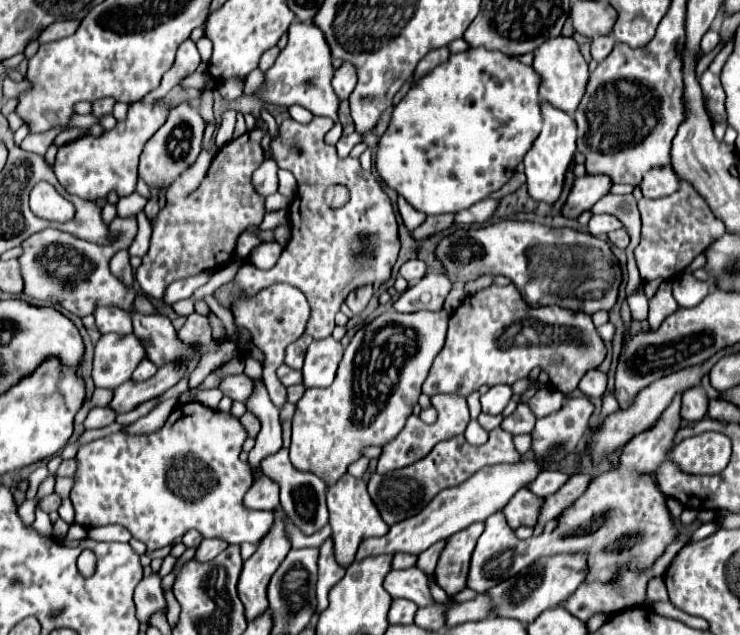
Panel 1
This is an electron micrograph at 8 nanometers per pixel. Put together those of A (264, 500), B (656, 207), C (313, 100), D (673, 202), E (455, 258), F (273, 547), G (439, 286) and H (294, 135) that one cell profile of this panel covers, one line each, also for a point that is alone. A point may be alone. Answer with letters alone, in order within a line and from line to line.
A
B D
C
E
F
G
H

